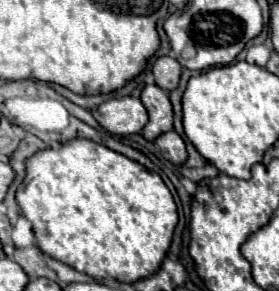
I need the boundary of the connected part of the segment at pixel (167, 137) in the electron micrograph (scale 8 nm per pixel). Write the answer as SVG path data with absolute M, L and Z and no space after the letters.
M174 130L160 134L160 136L156 138L156 146L160 148L162 156L164 156L166 160L174 162L174 164L182 164L182 162L186 160L186 156L188 156L182 138L180 138Z

